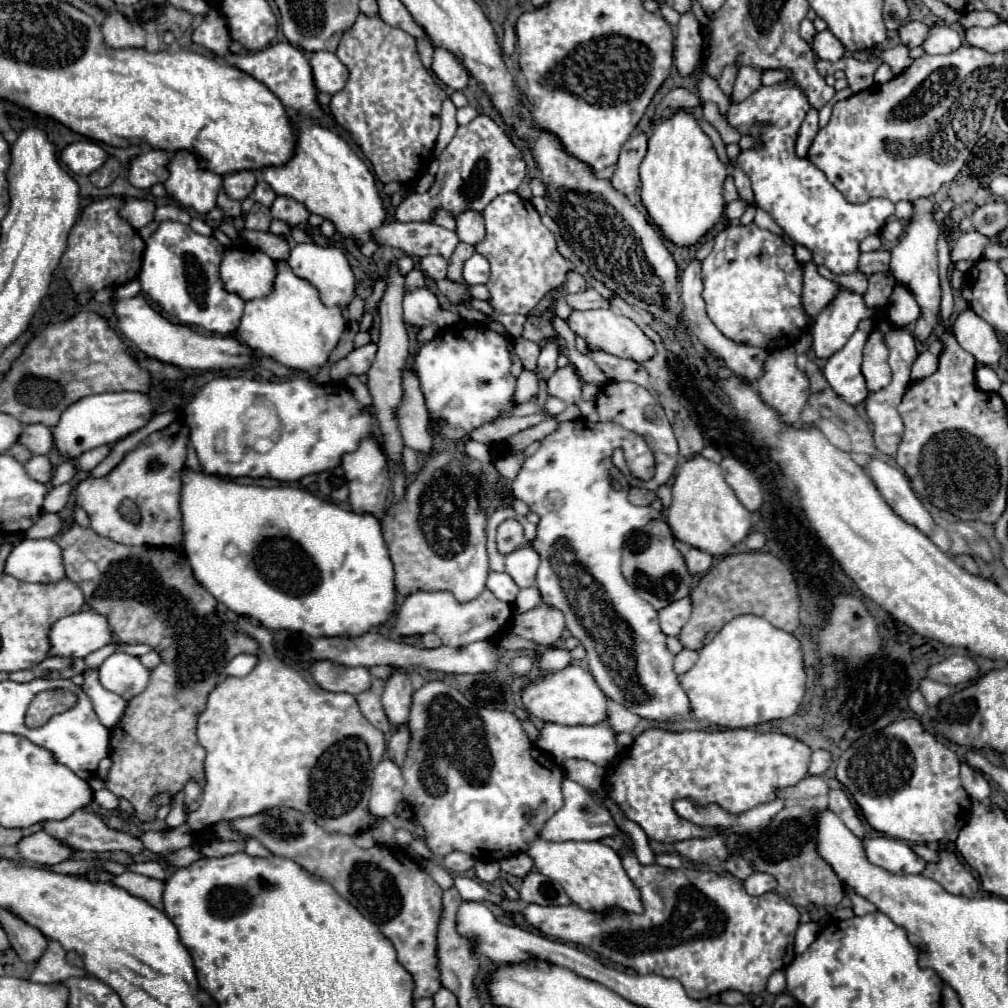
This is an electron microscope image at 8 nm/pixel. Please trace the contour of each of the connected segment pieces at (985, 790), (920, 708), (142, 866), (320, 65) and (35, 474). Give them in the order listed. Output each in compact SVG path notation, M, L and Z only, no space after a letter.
M961 763L961 785L963 785L965 793L971 799L987 801L987 797L989 797L989 783L987 783L985 775L981 771L969 767L967 763Z
M913 691L913 693L909 695L909 707L911 707L911 711L917 713L919 717L923 717L923 715L927 713L927 703L925 703L921 691Z
M148 861L142 863L133 863L131 867L127 867L129 871L139 873L148 877L155 877L155 879L161 879L165 881L165 871L163 871L163 865L159 861Z
M317 51L309 57L309 61L313 65L313 77L315 77L317 91L333 95L345 87L349 79L349 71L335 53Z
M33 455L27 463L25 463L25 471L29 473L29 477L33 477L39 483L49 483L51 475L53 475L53 465L49 461L47 455Z

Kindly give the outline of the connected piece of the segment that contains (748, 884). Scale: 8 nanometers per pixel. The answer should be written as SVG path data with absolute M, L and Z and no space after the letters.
M753 873L749 879L745 879L745 891L753 897L759 897L763 893L769 893L777 887L777 881L769 873Z

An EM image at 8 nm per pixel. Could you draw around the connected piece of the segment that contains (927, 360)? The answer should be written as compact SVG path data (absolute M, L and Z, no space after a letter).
M923 351L917 361L913 363L913 369L911 369L911 379L913 381L919 381L923 377L929 377L931 373L937 371L937 357L929 351Z

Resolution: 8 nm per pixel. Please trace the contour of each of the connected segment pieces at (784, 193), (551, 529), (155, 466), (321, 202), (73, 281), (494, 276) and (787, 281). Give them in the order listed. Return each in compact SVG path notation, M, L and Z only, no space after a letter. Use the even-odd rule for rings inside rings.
M727 65L717 83L729 99L729 109L725 119L741 135L755 135L761 141L759 149L747 149L737 159L735 165L745 171L751 179L757 205L765 209L773 221L783 229L783 233L795 243L803 245L813 253L817 265L829 267L833 273L851 273L857 269L859 261L859 241L879 233L887 219L893 215L895 205L889 199L869 199L867 203L853 205L847 203L841 191L837 191L809 159L797 157L795 141L805 113L811 109L805 93L795 81L781 81L769 87L761 87L751 93L745 101L731 101L733 83L739 65Z
M587 419L561 421L557 429L541 441L537 453L533 453L527 463L523 463L521 471L509 485L509 493L515 499L527 503L529 509L541 517L537 523L537 539L531 543L541 555L541 567L537 571L541 599L563 611L567 629L581 641L587 651L589 671L595 677L599 689L611 701L627 707L631 713L643 719L675 721L677 717L691 713L691 703L673 671L675 655L667 649L667 637L661 633L657 611L647 601L637 597L621 573L621 551L625 535L633 529L641 529L651 519L659 519L661 513L653 507L635 507L629 503L629 483L611 463L611 453L615 447L621 447L621 441L639 441L639 437L637 433L613 423L591 423ZM611 479L617 479L621 489L613 489Z
M173 421L169 427L151 433L103 479L87 477L75 489L77 505L91 517L91 529L101 537L123 545L177 545L183 543L181 529L181 471L185 467L189 445L189 427L185 421ZM133 499L141 509L141 525L133 525L119 515L119 503Z
M297 117L295 123L297 123L297 149L295 149L293 159L289 163L285 163L283 167L265 167L263 169L265 181L271 185L271 189L277 195L291 197L291 199L303 203L309 213L321 215L323 219L331 221L335 225L335 229L345 239L353 239L357 247L365 245L367 241L375 241L373 231L385 223L387 211L385 211L383 199L379 195L379 189L375 187L375 177L369 171L369 167L351 151L347 141L341 139L337 133L333 133L305 117Z
M121 197L93 201L81 211L81 217L69 233L69 247L61 257L61 267L79 305L87 305L99 289L133 281L141 271L145 243L139 237L137 229L133 229L129 221L119 215L121 207Z
M503 193L493 199L483 211L487 237L475 247L491 263L491 277L485 283L489 289L489 305L497 313L529 315L537 303L559 289L567 273L575 265L557 251L555 235L541 223L539 213L531 201L521 199L517 193Z
M755 223L725 227L715 237L713 251L703 259L703 299L707 303L707 313L717 329L731 341L739 345L751 345L757 349L773 351L781 347L791 347L795 341L811 327L813 319L805 313L801 305L803 289L803 267L795 259L793 245L781 235L759 229Z

